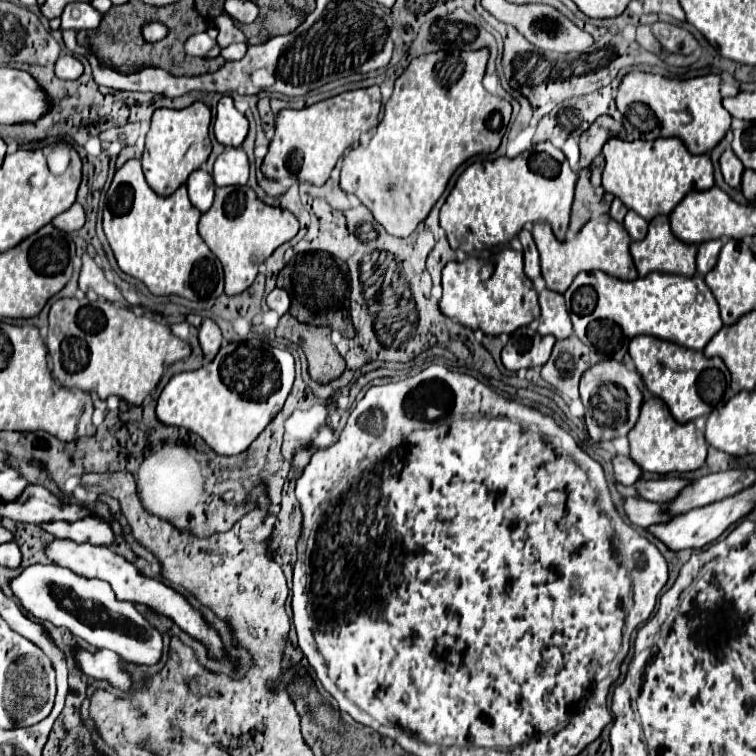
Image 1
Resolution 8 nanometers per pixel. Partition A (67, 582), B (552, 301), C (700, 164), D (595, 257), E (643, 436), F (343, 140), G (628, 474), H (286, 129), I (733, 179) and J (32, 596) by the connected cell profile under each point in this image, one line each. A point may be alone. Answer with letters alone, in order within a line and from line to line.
A J
B
C
D
E
F H
G
I

